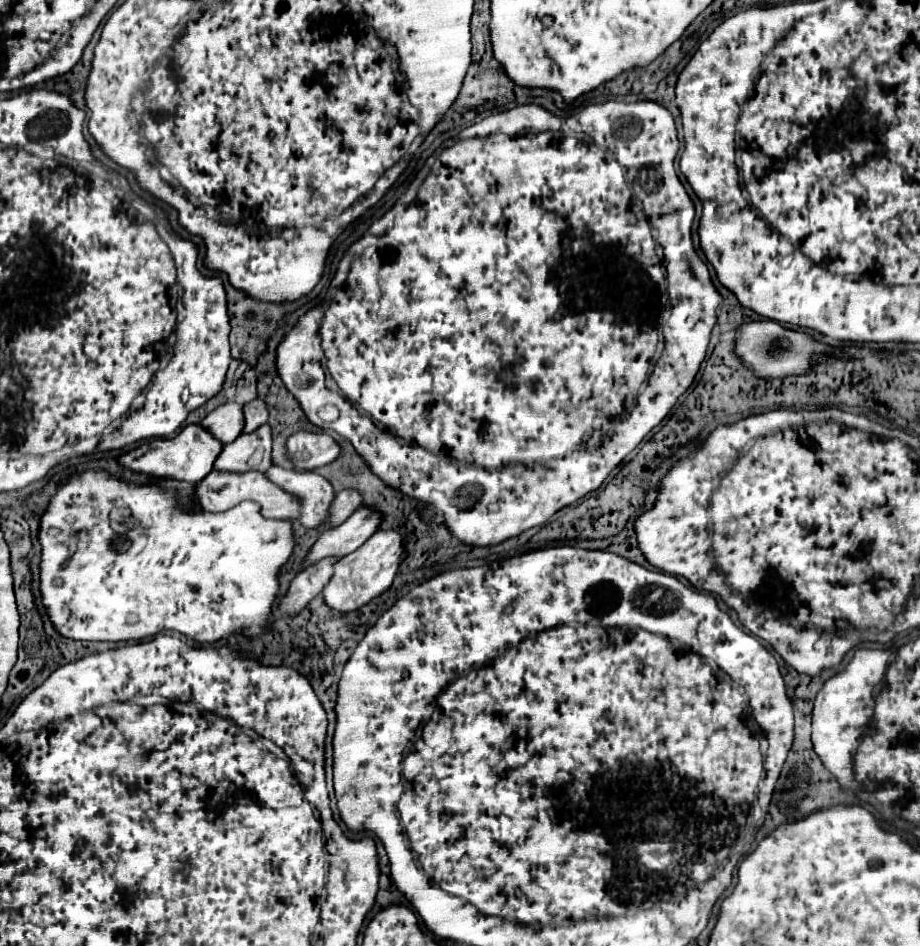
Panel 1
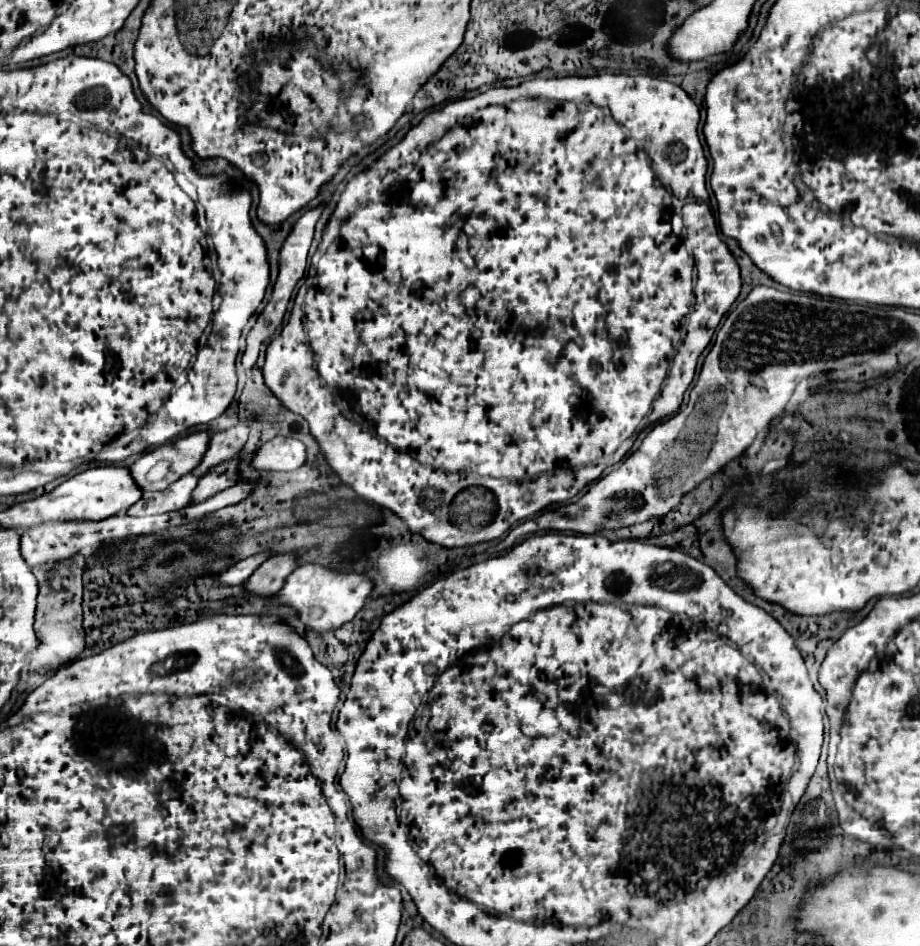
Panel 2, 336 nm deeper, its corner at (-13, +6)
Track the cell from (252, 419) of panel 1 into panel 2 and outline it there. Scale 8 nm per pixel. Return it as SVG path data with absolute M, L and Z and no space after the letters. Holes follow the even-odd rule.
M240 421L236 427L232 429L226 429L226 431L220 431L220 433L214 433L210 443L208 443L208 449L204 453L204 459L200 461L198 467L192 469L192 475L196 477L202 477L206 475L212 467L224 463L226 459L232 459L236 457L246 439L248 439L248 431L250 431L250 423L248 421Z

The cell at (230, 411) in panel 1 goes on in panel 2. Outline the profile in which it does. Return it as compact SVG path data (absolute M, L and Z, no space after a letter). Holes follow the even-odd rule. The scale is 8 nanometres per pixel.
M192 433L184 439L178 439L174 443L168 443L164 447L156 447L156 449L144 453L140 459L136 459L128 467L128 471L132 471L132 479L142 491L162 491L164 487L168 487L170 483L174 483L182 475L190 473L200 463L204 451L208 449L208 441L210 441L208 433Z

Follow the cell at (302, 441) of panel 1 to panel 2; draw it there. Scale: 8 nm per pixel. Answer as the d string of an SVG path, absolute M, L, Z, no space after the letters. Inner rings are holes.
M274 437L256 449L250 467L256 471L294 471L304 465L306 447L292 437Z

